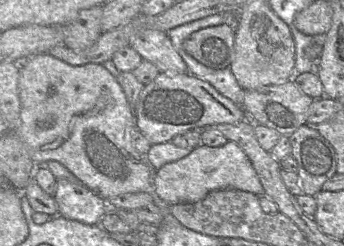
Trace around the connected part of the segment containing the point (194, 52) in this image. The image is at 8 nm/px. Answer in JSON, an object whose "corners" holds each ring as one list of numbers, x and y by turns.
{"corners":[[227,25,210,26,192,33,183,42,184,50,211,69,230,67,235,51,236,30]]}

